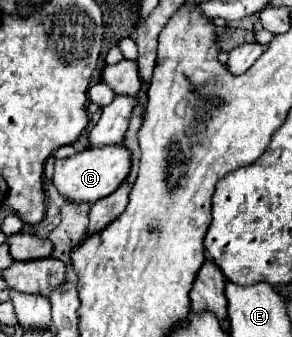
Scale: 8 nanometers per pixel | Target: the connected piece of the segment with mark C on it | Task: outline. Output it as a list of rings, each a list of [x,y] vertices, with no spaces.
[[[102,145],[90,147],[72,157],[58,159],[54,167],[54,187],[68,197],[72,203],[94,203],[110,193],[114,193],[122,181],[128,177],[132,167],[132,151],[124,145]]]

